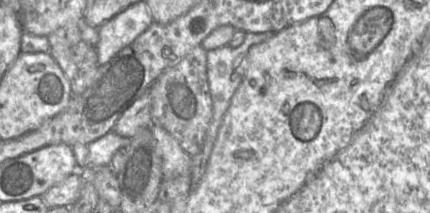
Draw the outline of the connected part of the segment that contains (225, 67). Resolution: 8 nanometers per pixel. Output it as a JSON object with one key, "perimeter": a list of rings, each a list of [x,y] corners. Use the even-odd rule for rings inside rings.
{"perimeter":[[[246,32],[244,41],[240,46],[236,48],[226,45],[215,49],[207,50],[207,76],[212,99],[212,117],[204,138],[204,143],[201,151],[196,155],[191,156],[191,190],[197,189],[197,187],[202,181],[225,112],[230,104],[234,92],[243,80],[245,72],[247,70],[247,54],[249,48],[254,44],[266,41],[273,35],[273,33],[274,32]]]}

